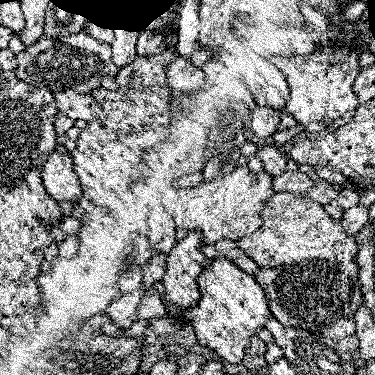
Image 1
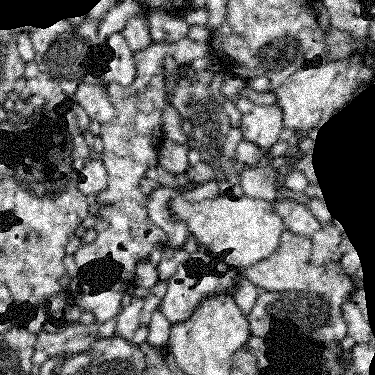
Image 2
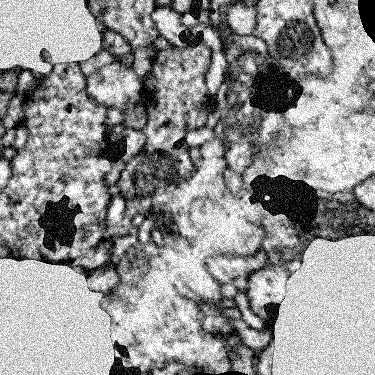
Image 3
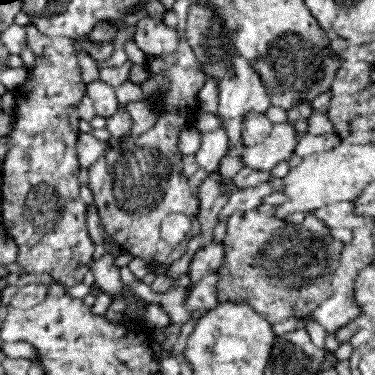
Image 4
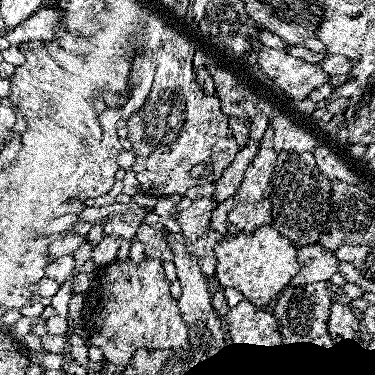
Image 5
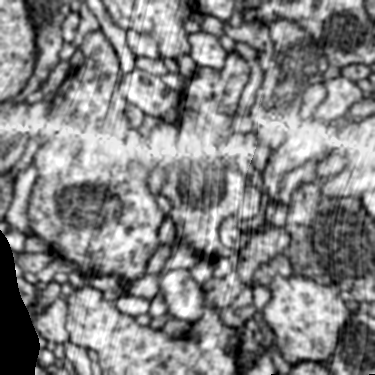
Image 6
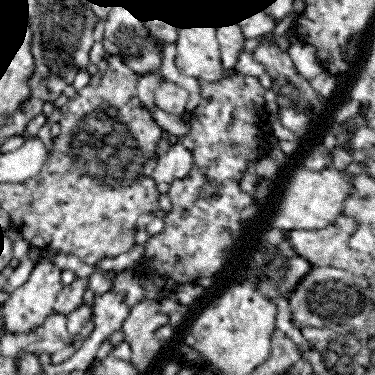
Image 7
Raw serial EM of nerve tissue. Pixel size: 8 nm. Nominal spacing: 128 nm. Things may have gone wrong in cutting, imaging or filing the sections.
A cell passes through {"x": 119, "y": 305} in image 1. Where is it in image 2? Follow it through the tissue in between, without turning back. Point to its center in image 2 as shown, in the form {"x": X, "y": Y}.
{"x": 127, "y": 323}

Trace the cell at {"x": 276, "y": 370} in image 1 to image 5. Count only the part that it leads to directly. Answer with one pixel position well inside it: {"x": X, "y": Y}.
{"x": 344, "y": 327}

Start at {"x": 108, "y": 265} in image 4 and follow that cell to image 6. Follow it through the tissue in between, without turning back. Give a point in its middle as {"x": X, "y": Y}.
{"x": 188, "y": 302}

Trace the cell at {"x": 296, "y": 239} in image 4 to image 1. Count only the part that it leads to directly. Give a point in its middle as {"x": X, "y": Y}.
{"x": 180, "y": 284}

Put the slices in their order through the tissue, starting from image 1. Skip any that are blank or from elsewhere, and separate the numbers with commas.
1, 2, 7, 5, 3, 6, 4

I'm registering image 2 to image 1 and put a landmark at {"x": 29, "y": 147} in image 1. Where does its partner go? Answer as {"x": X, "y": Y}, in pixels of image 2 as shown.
{"x": 69, "y": 156}

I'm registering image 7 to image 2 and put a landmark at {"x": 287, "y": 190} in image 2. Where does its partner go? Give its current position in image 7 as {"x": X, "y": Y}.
{"x": 337, "y": 169}

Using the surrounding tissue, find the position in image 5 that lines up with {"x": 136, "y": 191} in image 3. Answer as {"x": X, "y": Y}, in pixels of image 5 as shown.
{"x": 141, "y": 150}

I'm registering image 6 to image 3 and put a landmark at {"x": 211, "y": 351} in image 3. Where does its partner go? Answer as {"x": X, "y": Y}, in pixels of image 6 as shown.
{"x": 221, "y": 359}

